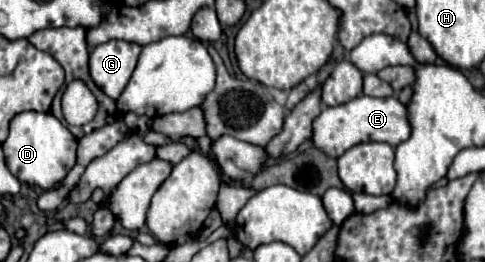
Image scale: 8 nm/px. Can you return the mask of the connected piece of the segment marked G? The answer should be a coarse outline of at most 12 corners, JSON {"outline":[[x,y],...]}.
{"outline":[[110,40],[90,52],[90,76],[110,98],[126,88],[140,46]]}

